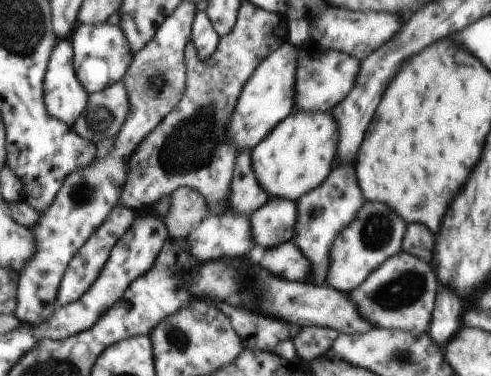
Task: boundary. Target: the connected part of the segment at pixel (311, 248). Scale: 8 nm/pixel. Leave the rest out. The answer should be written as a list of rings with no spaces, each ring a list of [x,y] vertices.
[[[334,167],[328,179],[314,191],[305,193],[295,201],[297,207],[297,218],[295,223],[296,239],[302,249],[302,253],[312,261],[312,279],[324,281],[326,271],[328,271],[328,253],[334,237],[338,231],[356,217],[362,197],[360,197],[360,187],[354,175],[354,169],[350,167]]]

